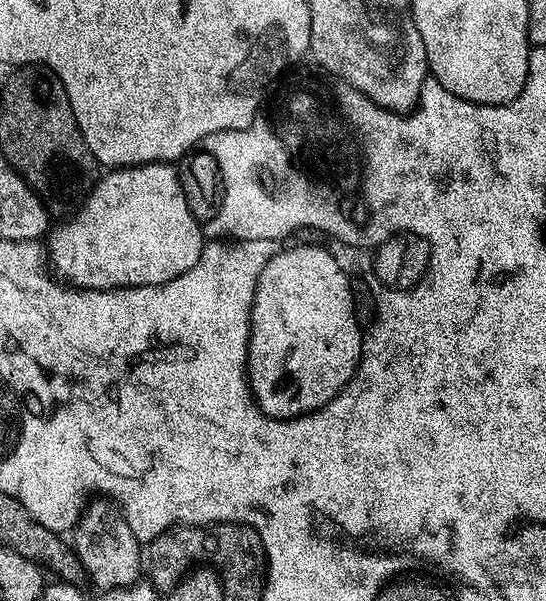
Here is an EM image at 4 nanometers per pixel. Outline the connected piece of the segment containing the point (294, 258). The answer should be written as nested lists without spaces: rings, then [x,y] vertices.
[[[292,244],[286,248],[278,249],[271,260],[267,260],[267,268],[259,272],[259,280],[255,288],[253,297],[253,307],[249,317],[249,387],[253,393],[253,398],[257,406],[267,416],[272,418],[298,418],[300,414],[309,414],[312,410],[323,408],[333,397],[353,379],[353,373],[357,370],[357,365],[363,353],[363,327],[356,320],[355,308],[352,304],[351,278],[345,275],[343,267],[337,263],[335,255],[325,246],[302,246]]]

